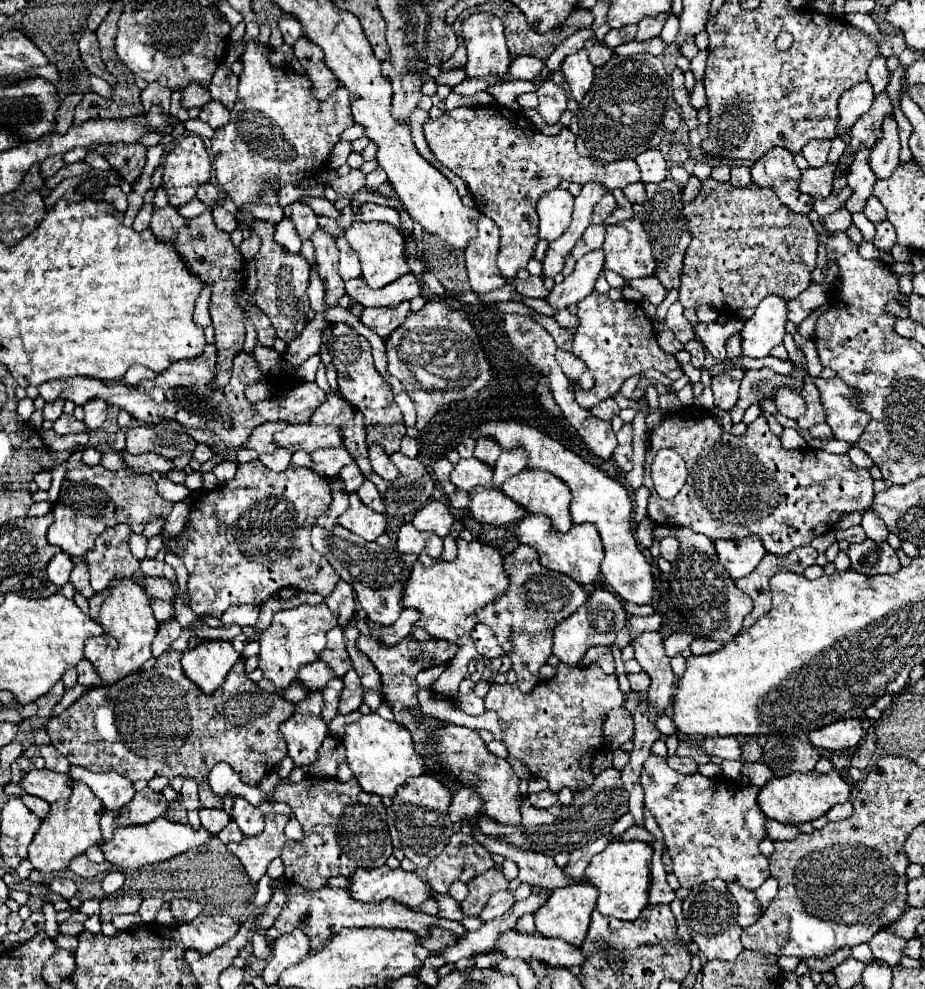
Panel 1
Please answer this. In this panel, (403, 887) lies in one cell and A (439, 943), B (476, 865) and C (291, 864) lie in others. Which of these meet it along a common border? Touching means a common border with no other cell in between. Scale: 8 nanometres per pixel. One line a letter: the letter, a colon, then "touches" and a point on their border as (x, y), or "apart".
A: apart
B: touches (427, 883)
C: touches (365, 867)

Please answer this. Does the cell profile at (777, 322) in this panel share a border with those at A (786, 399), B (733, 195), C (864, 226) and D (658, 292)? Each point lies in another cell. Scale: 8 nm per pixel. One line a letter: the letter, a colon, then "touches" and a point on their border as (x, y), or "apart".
A: apart
B: touches (763, 299)
C: apart
D: apart

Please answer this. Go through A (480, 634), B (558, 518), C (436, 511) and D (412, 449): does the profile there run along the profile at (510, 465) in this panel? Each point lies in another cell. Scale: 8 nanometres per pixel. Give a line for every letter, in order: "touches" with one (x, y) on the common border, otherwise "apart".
A: apart
B: touches (510, 476)
C: apart
D: apart

